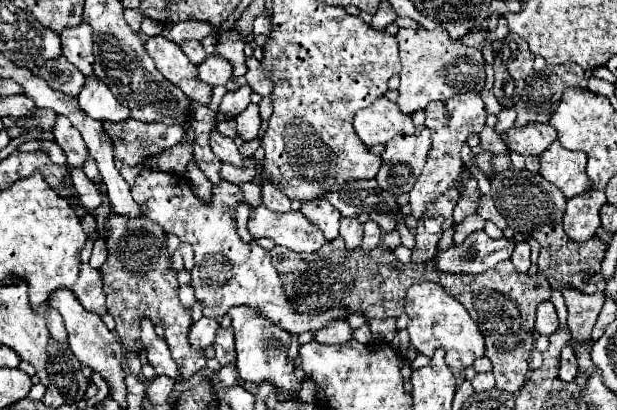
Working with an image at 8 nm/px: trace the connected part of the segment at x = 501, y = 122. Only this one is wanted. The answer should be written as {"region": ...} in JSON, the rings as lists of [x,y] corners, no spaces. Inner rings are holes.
{"region":[[[503,108],[499,114],[497,114],[497,124],[495,131],[498,134],[502,134],[505,131],[513,127],[517,112],[514,108]]]}

